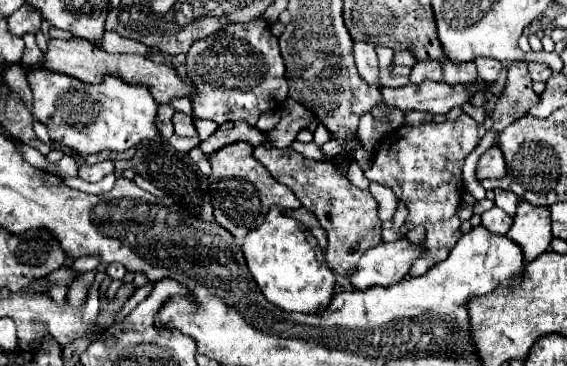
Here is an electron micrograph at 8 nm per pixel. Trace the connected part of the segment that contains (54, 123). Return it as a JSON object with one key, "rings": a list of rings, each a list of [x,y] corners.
{"rings":[[[50,69],[28,73],[28,83],[34,93],[34,117],[48,127],[54,143],[76,151],[80,157],[104,149],[122,153],[142,139],[160,139],[160,129],[156,127],[158,103],[145,85],[124,83],[110,75],[102,83],[92,85]]]}

